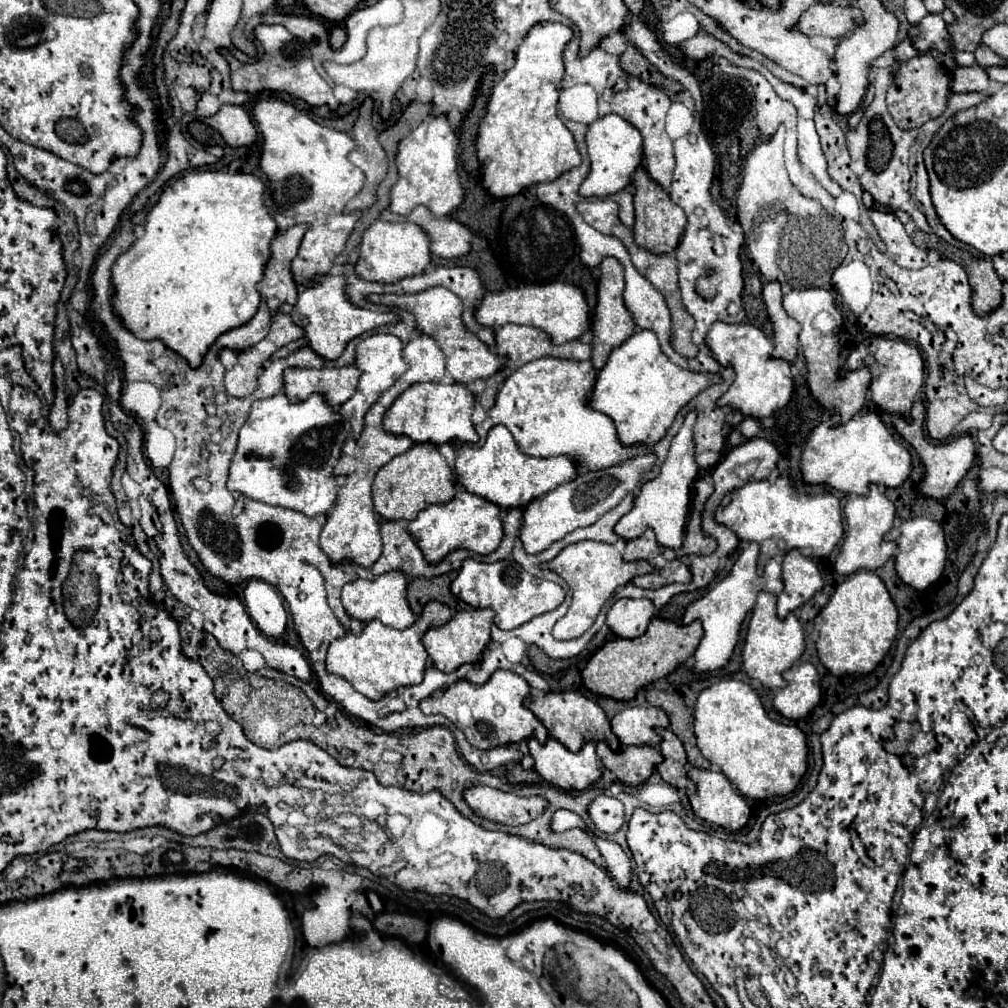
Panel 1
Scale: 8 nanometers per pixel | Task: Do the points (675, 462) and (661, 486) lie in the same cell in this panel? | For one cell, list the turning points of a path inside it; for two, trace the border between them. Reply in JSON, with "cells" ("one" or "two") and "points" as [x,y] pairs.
{"cells":"one","points":[[668,474]]}

